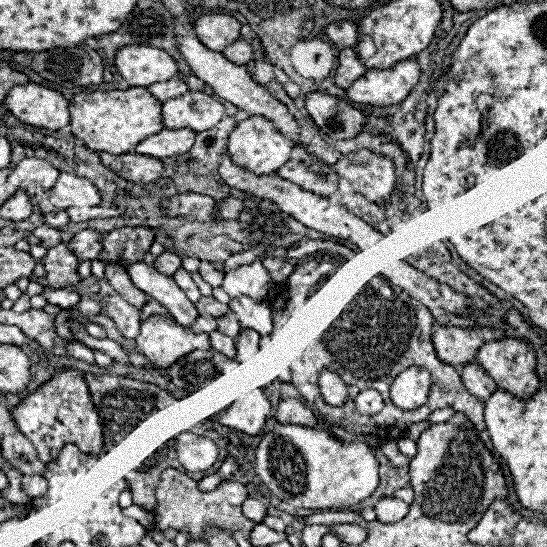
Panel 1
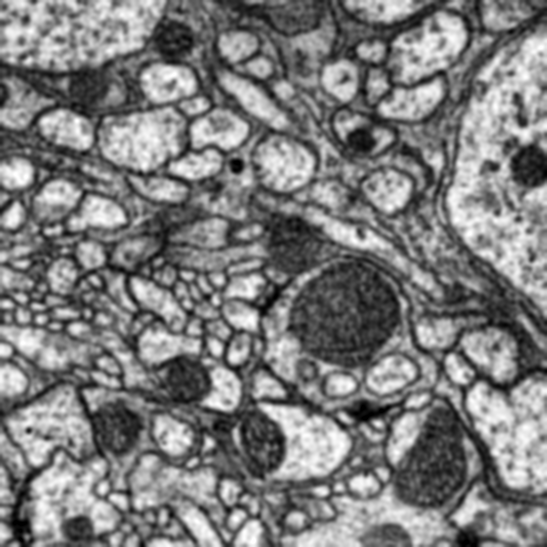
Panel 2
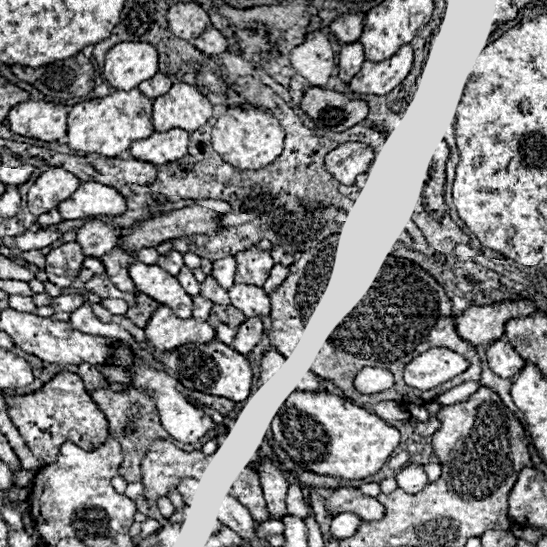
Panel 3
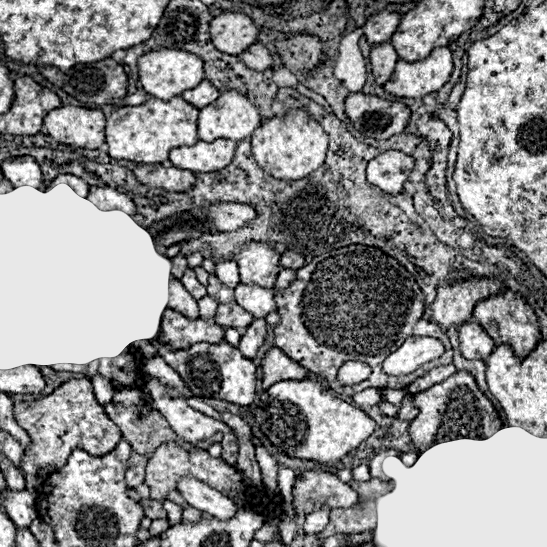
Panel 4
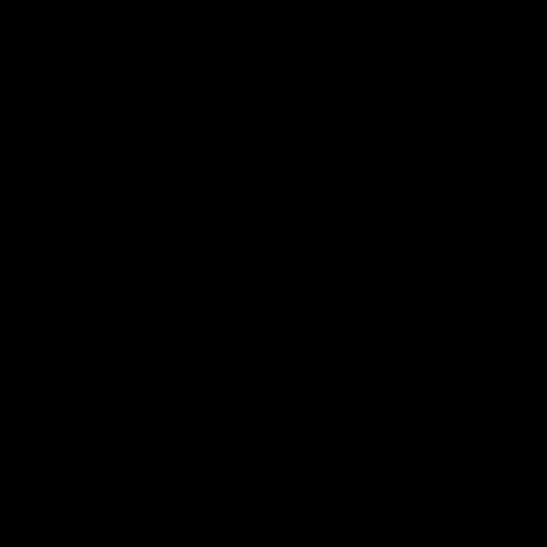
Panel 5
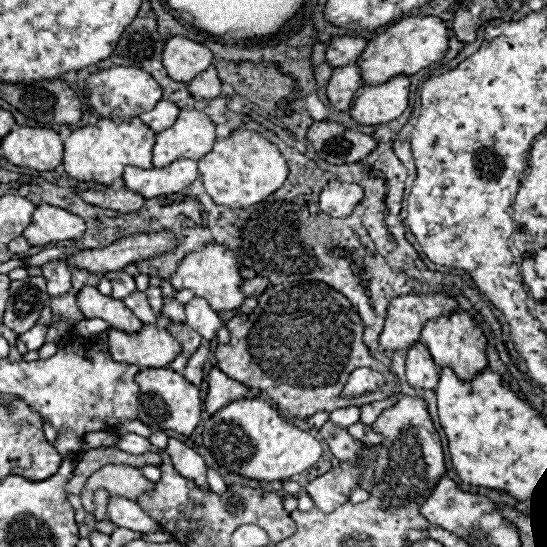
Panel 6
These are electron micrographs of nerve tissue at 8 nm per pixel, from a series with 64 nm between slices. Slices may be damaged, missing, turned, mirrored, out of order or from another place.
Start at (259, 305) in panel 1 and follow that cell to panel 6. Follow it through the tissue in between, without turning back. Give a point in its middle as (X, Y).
(200, 316)

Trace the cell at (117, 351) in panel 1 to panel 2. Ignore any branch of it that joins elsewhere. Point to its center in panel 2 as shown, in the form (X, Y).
(106, 363)

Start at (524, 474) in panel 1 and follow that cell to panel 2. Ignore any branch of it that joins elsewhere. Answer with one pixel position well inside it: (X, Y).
(536, 447)

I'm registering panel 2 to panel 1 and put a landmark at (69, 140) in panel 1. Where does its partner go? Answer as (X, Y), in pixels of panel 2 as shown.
(96, 163)

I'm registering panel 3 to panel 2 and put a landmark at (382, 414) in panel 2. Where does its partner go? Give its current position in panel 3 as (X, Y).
(426, 409)

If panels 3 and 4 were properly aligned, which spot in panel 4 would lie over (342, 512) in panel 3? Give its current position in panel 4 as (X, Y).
(317, 500)

